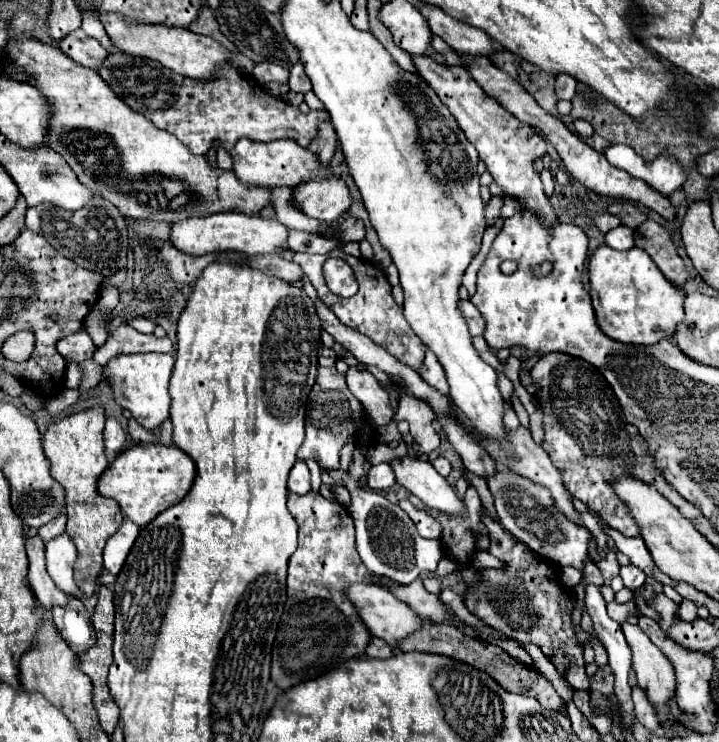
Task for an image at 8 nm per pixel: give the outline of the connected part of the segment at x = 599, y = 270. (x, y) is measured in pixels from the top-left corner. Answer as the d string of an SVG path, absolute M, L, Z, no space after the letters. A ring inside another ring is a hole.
M600 245L590 257L588 281L596 323L600 331L614 341L654 345L656 341L670 339L676 325L684 319L682 289L666 281L650 255L640 247L616 251L608 245Z

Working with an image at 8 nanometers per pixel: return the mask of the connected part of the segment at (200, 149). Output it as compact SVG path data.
M108 53L96 71L130 109L150 119L158 129L176 135L194 155L206 155L214 141L220 141L220 147L232 151L240 137L250 141L294 139L298 145L308 147L316 137L318 123L330 119L326 111L310 111L304 115L298 107L272 97L260 85L250 83L230 65L224 65L210 81L196 81L174 73L152 59L132 57L128 53Z

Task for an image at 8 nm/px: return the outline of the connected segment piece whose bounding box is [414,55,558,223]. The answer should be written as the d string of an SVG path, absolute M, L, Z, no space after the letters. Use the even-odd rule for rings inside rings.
M422 55L414 57L414 65L420 77L436 91L436 95L450 109L468 141L476 147L480 161L484 161L486 165L486 171L506 191L506 195L518 199L524 205L524 209L536 213L540 221L544 223L558 221L550 199L544 195L540 173L534 169L534 161L542 159L548 153L546 141L534 131L534 127L518 121L496 99L488 97L464 67L448 69L444 65L438 65L434 59Z

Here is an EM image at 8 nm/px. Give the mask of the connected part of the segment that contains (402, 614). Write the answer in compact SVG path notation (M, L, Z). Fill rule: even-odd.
M352 583L346 589L346 597L352 601L352 605L356 607L360 619L370 629L370 633L376 637L382 637L392 647L396 647L400 639L404 639L408 633L414 633L422 625L422 619L384 587L378 587L372 583Z

